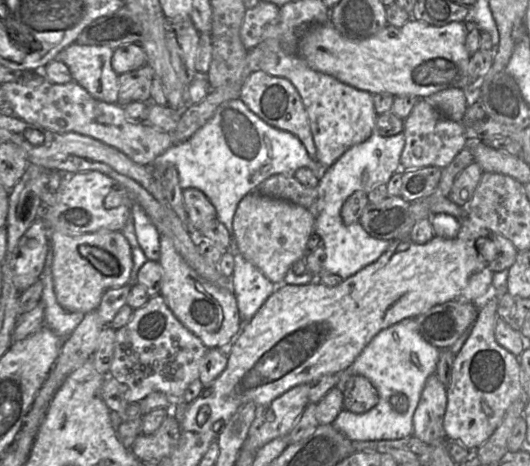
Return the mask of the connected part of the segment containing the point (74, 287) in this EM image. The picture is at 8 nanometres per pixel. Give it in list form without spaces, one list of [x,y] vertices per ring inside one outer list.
[[[101,229],[93,233],[68,235],[51,231],[53,246],[52,273],[57,300],[65,309],[84,314],[94,311],[106,291],[128,284],[132,251],[122,231]]]

